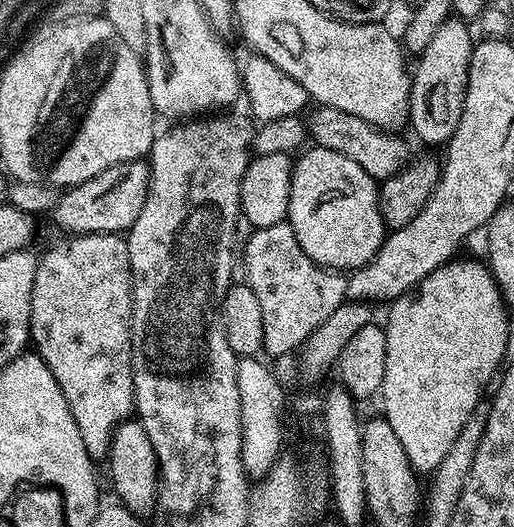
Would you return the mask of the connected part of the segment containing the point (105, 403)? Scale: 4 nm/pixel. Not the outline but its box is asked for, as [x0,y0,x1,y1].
[30,234,135,460]

